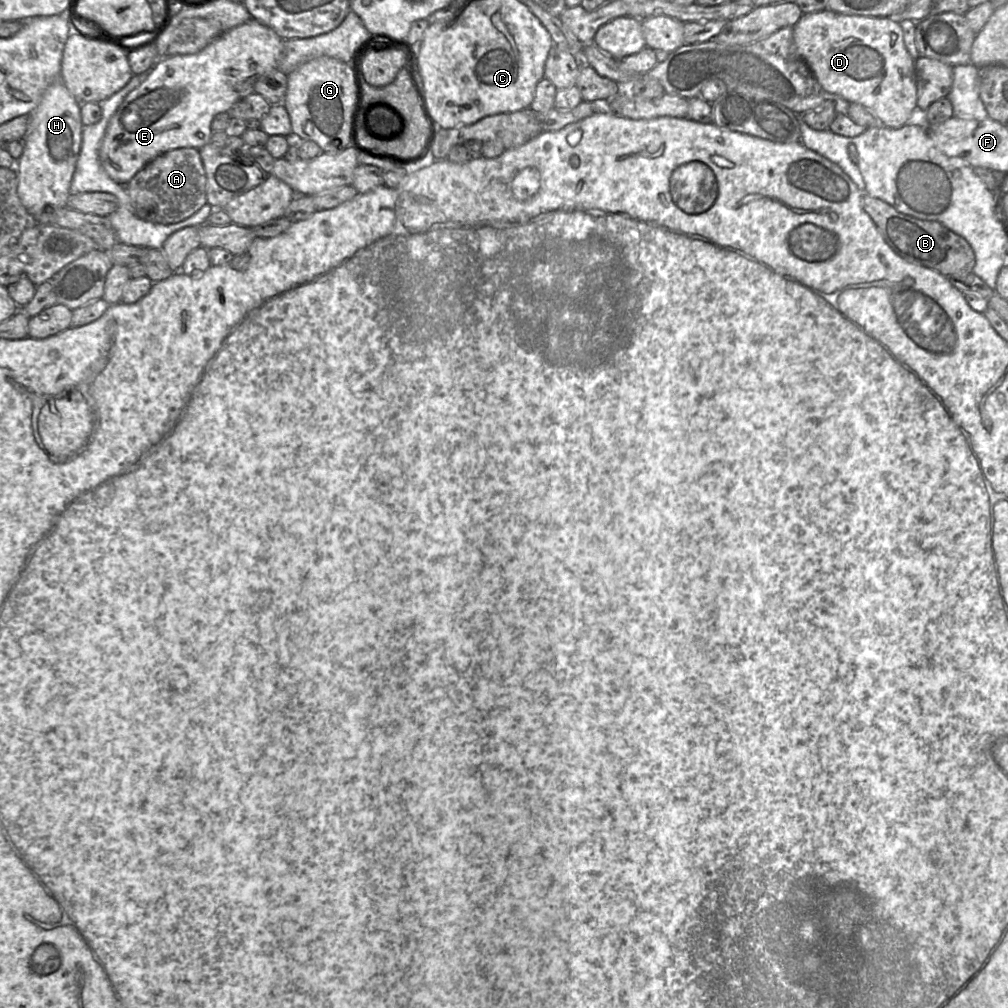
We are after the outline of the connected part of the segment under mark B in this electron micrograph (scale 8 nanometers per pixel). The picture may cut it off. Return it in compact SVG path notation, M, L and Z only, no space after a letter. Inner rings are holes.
M865 193L862 203L864 210L872 218L886 243L906 261L933 269L944 276L968 275L973 272L975 254L972 247L966 239L940 222L905 215L888 203Z

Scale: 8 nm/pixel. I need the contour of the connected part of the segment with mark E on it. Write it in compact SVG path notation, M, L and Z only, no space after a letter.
M251 18L222 33L198 53L173 55L160 60L146 80L125 97L108 123L99 151L105 172L126 187L135 174L157 156L177 148L200 149L208 144L214 116L227 112L237 101L255 92L256 80L278 69L282 51L283 39L273 29Z

